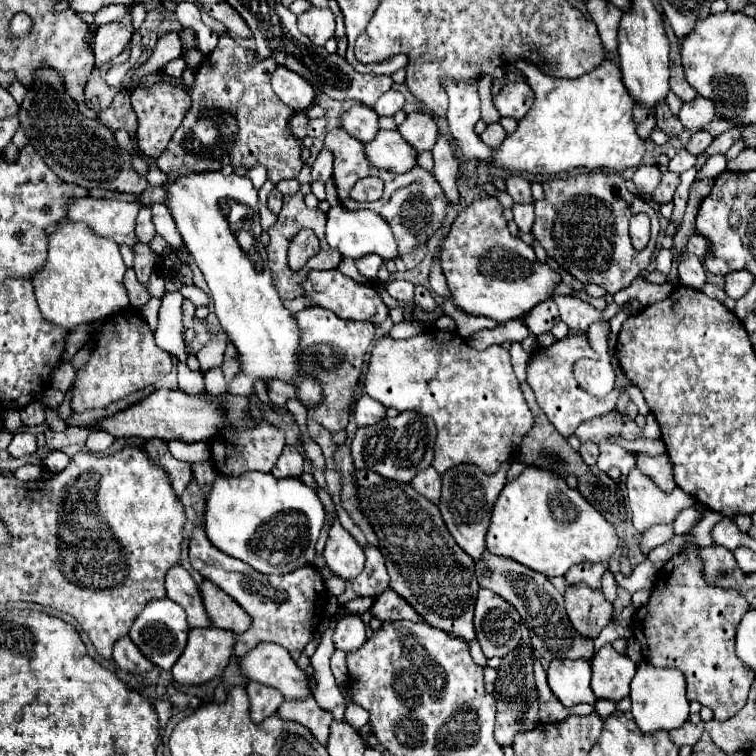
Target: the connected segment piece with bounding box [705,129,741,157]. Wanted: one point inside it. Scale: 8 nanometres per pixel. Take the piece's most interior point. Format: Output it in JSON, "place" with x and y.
{"place":[723,142]}

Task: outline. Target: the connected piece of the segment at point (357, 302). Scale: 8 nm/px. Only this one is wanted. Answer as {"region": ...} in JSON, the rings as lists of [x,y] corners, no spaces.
{"region":[[[331,269],[331,271],[309,271],[307,279],[303,281],[303,297],[313,301],[319,307],[331,309],[341,319],[383,323],[389,317],[387,305],[381,301],[381,297],[377,295],[377,291],[373,287],[359,285],[351,277],[341,275],[337,269]]]}

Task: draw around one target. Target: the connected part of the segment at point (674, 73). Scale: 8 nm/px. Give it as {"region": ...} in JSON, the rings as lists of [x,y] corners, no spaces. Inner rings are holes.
{"region":[[[677,41],[675,45],[671,45],[671,53],[669,53],[669,59],[671,59],[671,91],[683,99],[683,101],[691,101],[693,97],[697,97],[697,91],[687,83],[685,79],[685,73],[683,73],[683,67],[681,67],[681,55],[679,55],[679,47],[677,47]]]}

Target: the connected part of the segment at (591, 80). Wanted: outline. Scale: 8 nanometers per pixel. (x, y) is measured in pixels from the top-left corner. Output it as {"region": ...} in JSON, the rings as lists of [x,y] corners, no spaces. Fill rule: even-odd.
{"region":[[[605,59],[601,67],[579,79],[553,79],[527,61],[515,61],[513,65],[525,73],[527,83],[535,93],[535,101],[529,113],[519,121],[515,133],[507,135],[497,151],[487,147],[473,131],[481,118],[477,81],[445,81],[449,95],[449,133],[463,159],[485,161],[489,167],[501,167],[517,175],[531,173],[547,177],[569,173],[573,169],[623,173],[641,163],[645,141],[635,133],[635,123],[631,121],[633,99],[623,85],[621,69],[613,61]]]}

